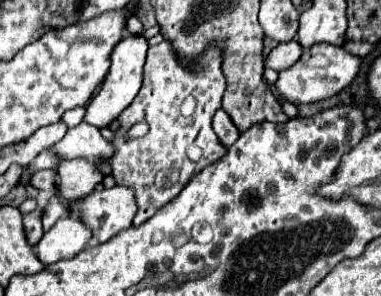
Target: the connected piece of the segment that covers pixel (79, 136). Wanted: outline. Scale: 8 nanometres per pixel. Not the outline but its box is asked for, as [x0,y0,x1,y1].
[21,121,113,185]

